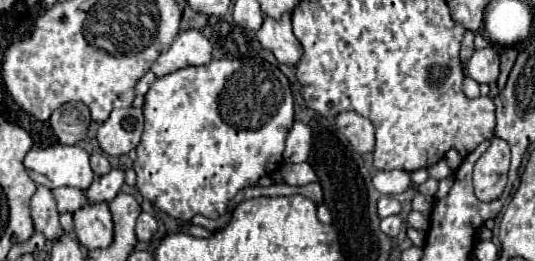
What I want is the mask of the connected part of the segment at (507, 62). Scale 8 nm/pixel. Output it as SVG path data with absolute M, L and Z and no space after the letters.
M509 47L509 49L505 49L505 51L501 53L501 75L499 75L499 79L497 79L499 91L505 87L505 83L507 83L507 77L509 77L509 73L511 73L513 65L515 65L515 59L517 59L517 55L519 55L519 51L517 51L517 49L513 49L513 47Z

